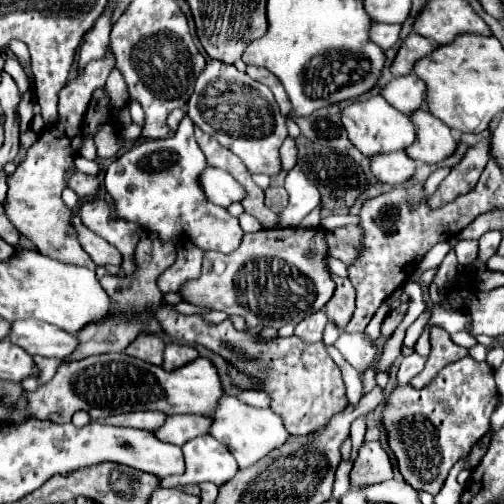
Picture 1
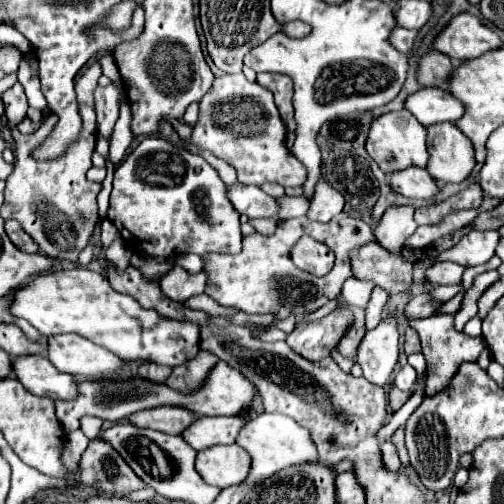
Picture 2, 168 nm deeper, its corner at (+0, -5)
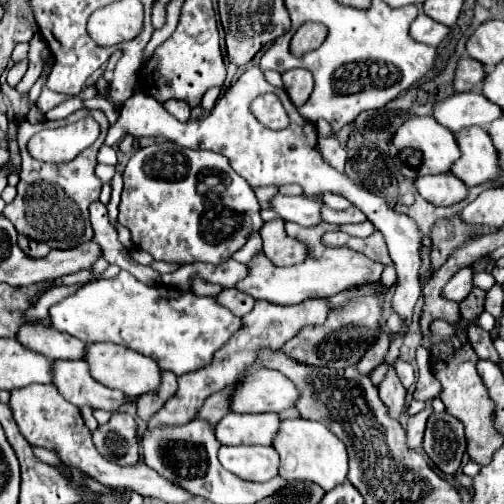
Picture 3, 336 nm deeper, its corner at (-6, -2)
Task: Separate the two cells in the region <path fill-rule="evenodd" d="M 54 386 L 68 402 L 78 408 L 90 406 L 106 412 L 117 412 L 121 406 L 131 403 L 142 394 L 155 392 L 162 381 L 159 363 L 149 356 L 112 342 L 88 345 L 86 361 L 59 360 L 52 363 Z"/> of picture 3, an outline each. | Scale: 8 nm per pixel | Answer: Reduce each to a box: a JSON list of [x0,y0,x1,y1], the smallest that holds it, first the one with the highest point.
[[86,342,162,399],[52,361,131,413]]

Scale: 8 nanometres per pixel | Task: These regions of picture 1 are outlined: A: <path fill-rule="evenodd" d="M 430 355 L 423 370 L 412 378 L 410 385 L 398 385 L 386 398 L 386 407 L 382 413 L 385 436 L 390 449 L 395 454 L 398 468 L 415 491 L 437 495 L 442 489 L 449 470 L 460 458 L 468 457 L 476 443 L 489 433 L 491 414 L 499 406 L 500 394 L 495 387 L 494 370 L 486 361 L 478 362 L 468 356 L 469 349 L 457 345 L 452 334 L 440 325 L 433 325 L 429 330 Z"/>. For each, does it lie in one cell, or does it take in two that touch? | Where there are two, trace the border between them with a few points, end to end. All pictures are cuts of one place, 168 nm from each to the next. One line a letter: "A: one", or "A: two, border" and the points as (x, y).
A: two, border (467, 356), (445, 365), (427, 385), (419, 388), (410, 385)

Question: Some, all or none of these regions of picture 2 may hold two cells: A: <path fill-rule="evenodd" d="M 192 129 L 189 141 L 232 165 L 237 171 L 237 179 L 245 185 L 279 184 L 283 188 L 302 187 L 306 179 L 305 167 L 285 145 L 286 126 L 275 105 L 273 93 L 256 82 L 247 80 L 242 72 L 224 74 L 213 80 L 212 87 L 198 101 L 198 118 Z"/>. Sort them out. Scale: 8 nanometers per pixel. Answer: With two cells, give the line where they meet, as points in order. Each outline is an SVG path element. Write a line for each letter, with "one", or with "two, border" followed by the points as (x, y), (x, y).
A: one

